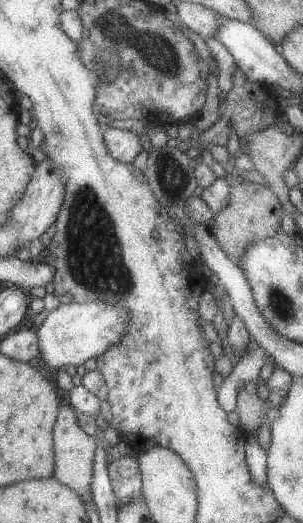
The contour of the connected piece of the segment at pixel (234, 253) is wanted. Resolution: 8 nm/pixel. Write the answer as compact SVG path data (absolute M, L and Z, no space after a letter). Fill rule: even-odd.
M242 180L243 184L235 182L231 184L229 204L220 210L211 220L211 231L223 252L239 265L244 256L244 251L255 241L271 238L281 230L281 222L286 216L285 209L278 196L267 185Z

